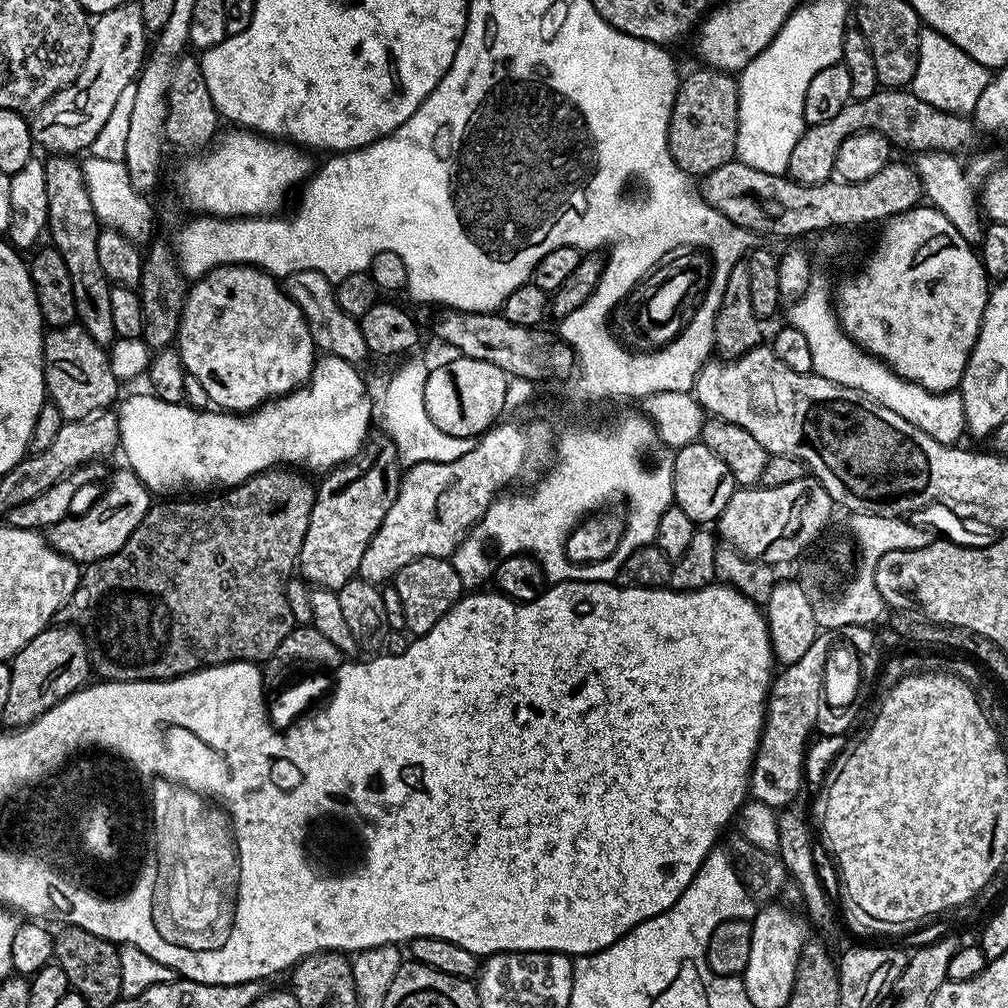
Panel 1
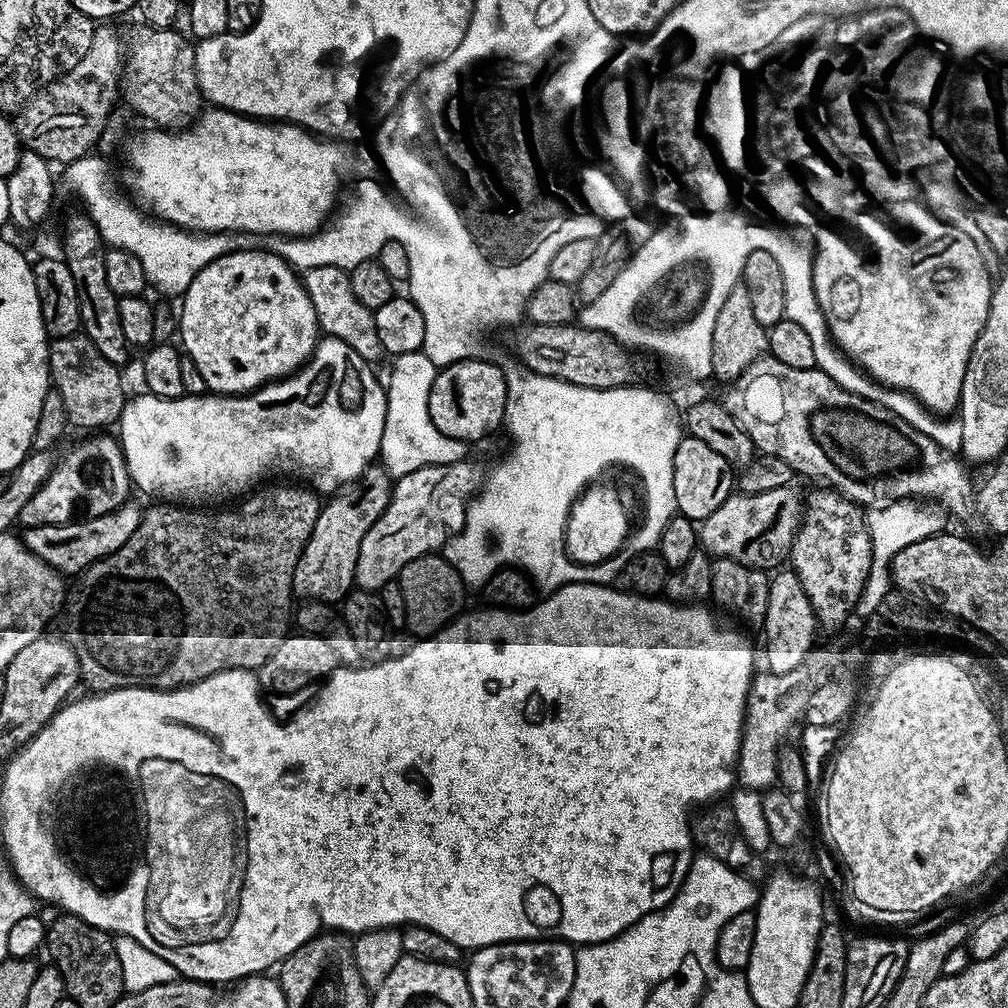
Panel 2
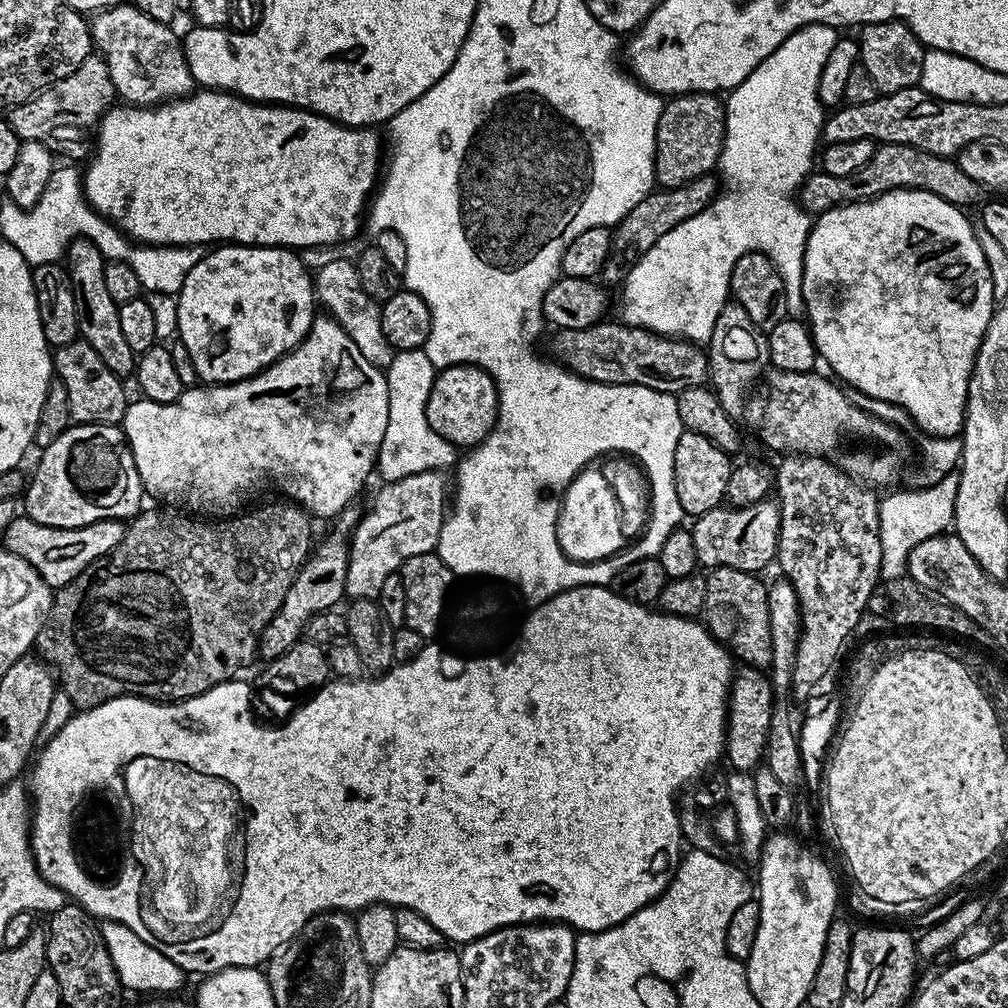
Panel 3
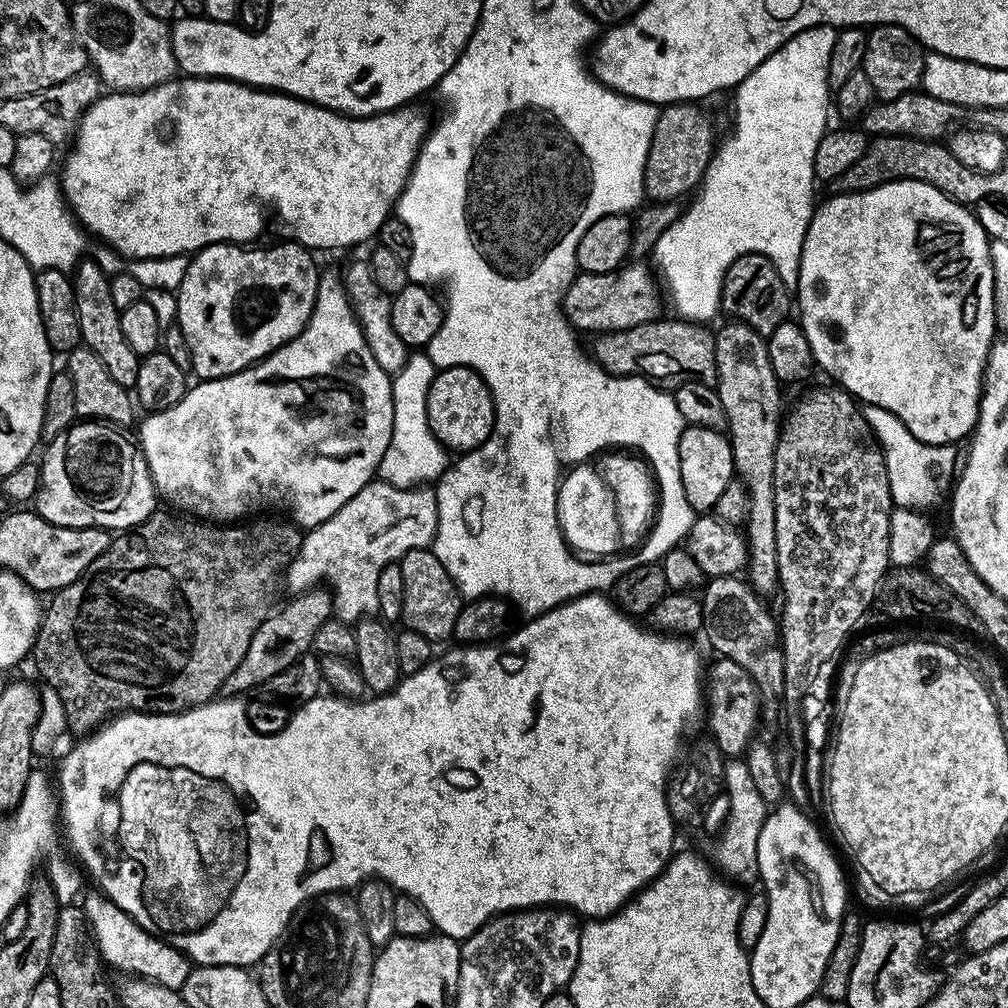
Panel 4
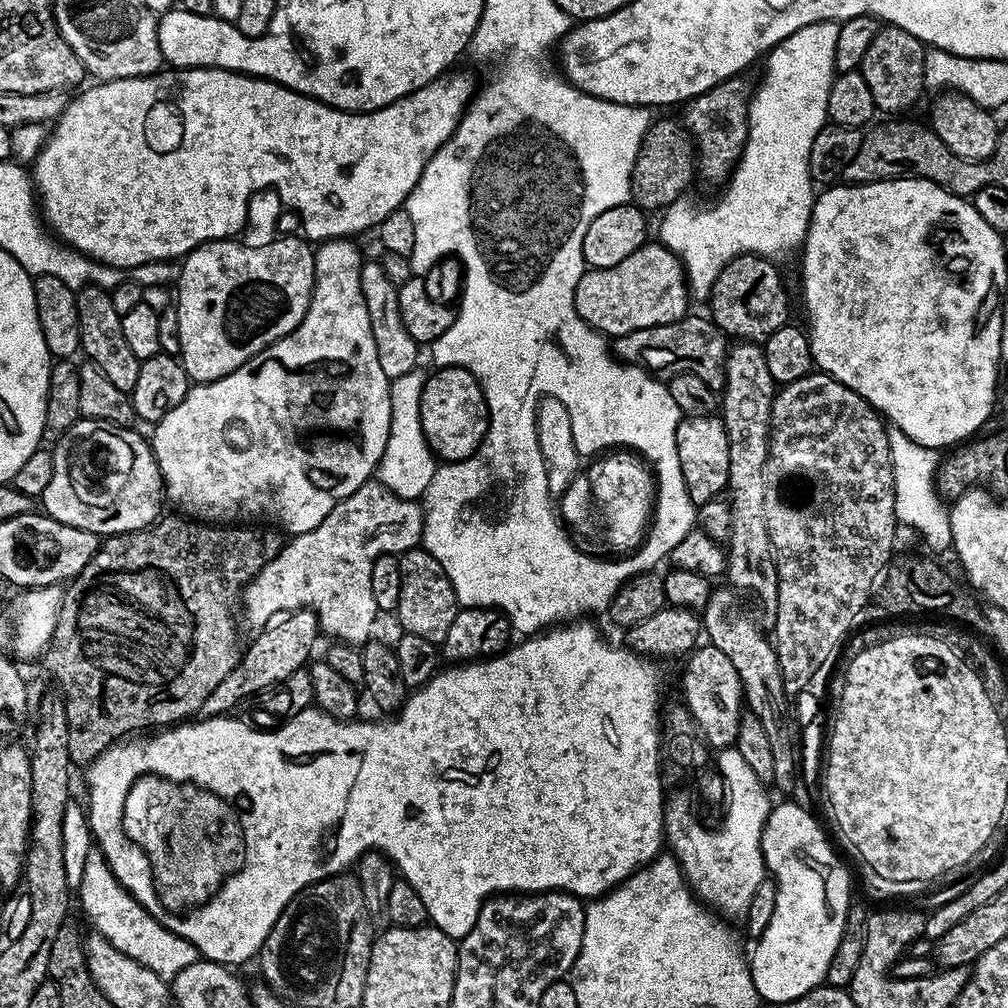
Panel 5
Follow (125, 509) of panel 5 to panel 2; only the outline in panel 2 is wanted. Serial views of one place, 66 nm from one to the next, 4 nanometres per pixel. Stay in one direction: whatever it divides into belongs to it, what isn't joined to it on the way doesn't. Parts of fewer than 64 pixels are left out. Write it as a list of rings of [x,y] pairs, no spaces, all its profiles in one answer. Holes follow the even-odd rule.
[[[108,434],[85,435],[88,436],[85,440],[78,441],[61,460],[59,457],[53,463],[46,482],[42,482],[34,498],[22,506],[19,523],[24,528],[69,523],[77,515],[79,504],[88,507],[88,516],[101,516],[113,512],[129,499],[128,491],[133,491],[134,485],[128,473],[128,463],[124,460],[124,451],[115,435],[104,435]]]

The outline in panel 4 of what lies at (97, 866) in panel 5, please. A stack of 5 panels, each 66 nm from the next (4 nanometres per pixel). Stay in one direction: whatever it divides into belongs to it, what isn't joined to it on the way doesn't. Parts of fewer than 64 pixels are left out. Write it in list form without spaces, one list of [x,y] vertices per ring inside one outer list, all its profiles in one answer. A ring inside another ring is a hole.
[[[95,894],[82,900],[84,918],[92,930],[97,947],[105,965],[117,968],[120,972],[128,972],[129,977],[141,980],[152,980],[167,988],[179,990],[191,974],[193,965],[183,952],[179,952],[174,946],[170,946],[165,940],[153,936],[132,916],[123,912],[115,902],[103,894]]]

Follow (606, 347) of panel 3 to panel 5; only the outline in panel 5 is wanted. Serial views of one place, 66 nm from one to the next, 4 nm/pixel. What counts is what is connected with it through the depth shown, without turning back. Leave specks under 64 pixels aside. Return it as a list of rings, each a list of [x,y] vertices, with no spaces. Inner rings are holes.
[[[689,314],[678,322],[666,322],[666,326],[646,326],[646,330],[615,337],[614,356],[626,364],[639,365],[657,378],[671,378],[685,372],[702,378],[706,386],[720,390],[726,378],[729,347],[729,337],[707,315]]]

